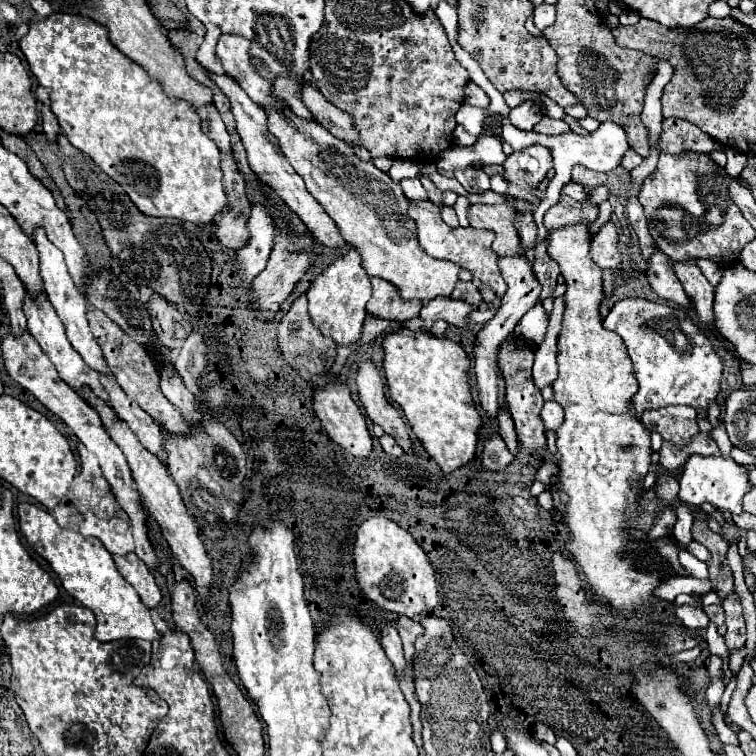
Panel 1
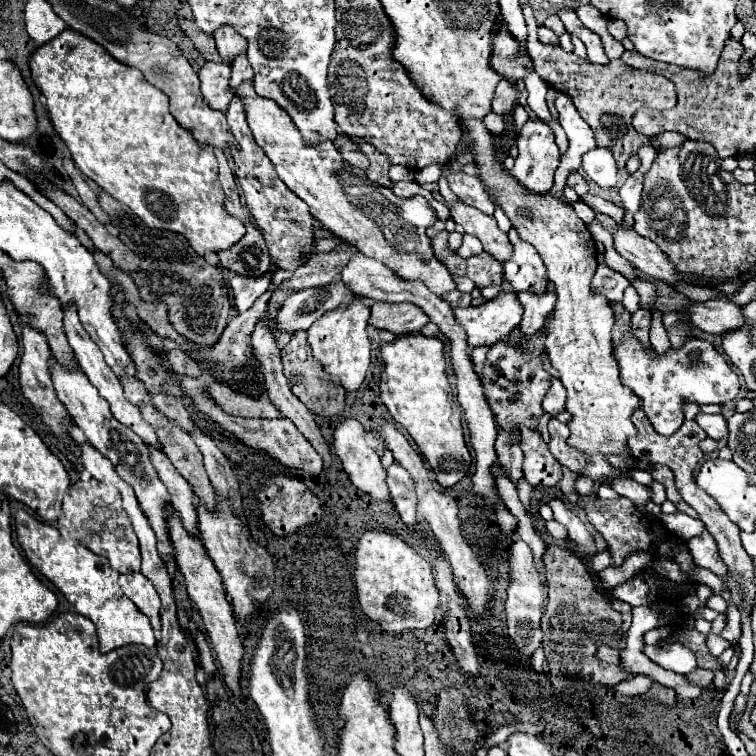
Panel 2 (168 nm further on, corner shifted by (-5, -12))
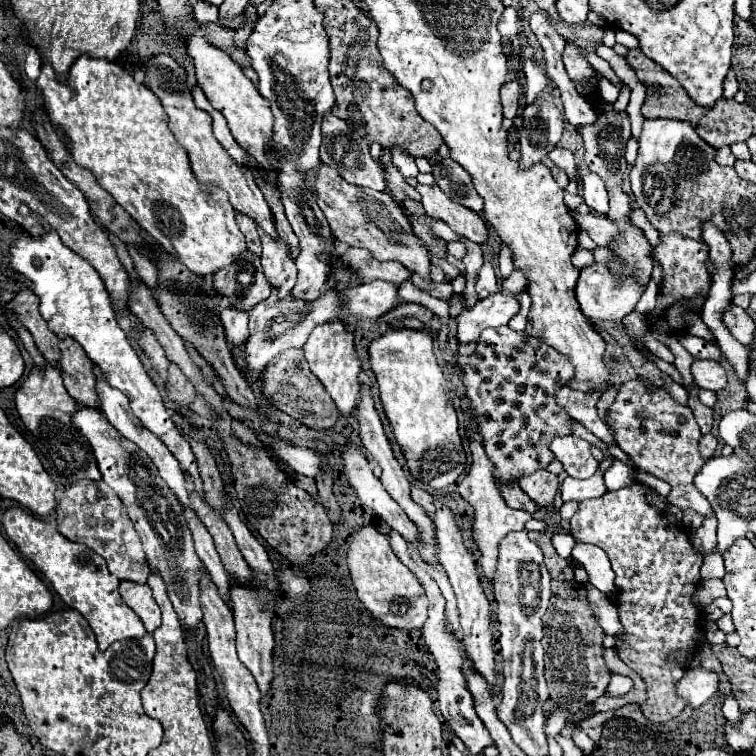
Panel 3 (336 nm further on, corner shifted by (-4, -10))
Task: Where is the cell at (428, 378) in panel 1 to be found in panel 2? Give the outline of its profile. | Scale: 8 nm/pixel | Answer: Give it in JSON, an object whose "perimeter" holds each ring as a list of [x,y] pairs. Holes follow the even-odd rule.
{"perimeter":[[[406,334],[390,344],[382,344],[382,380],[380,398],[390,416],[402,424],[420,454],[436,474],[436,482],[442,488],[454,486],[466,476],[470,468],[470,452],[462,434],[462,410],[454,402],[452,386],[446,380],[444,342],[440,338],[426,338],[422,334]]]}

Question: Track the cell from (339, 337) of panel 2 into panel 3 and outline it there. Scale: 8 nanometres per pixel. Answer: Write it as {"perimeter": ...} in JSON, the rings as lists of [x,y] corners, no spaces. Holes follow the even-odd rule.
{"perimeter":[[[335,320],[335,322],[327,322],[327,324],[319,324],[315,326],[315,330],[311,332],[309,340],[303,346],[305,358],[309,362],[311,372],[323,382],[325,390],[331,394],[331,398],[335,400],[337,408],[341,414],[351,414],[357,398],[359,398],[359,372],[361,372],[361,362],[357,358],[357,350],[355,350],[355,336],[351,330],[345,328],[343,322]]]}

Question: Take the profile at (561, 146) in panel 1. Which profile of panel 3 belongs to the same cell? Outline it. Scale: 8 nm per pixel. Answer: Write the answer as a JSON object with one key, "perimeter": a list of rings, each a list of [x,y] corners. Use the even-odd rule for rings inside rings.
{"perimeter":[[[589,172],[583,176],[583,198],[591,210],[595,210],[597,214],[607,214],[609,194],[601,178],[595,172]]]}

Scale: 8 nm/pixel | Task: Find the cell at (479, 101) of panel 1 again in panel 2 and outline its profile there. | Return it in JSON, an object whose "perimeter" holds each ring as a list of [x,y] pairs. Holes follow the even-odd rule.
{"perimeter":[[[494,112],[486,114],[484,124],[486,124],[486,128],[488,128],[492,134],[496,134],[496,136],[500,136],[500,134],[504,132],[504,118],[502,118],[502,116],[496,116]]]}

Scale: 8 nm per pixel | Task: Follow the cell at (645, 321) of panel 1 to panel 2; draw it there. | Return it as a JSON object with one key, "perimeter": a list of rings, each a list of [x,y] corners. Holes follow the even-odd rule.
{"perimeter":[[[632,330],[624,336],[624,342],[614,348],[614,356],[620,366],[622,382],[642,400],[642,408],[652,422],[654,430],[662,436],[672,436],[682,426],[682,404],[726,404],[736,400],[740,384],[728,362],[706,340],[690,338],[680,350],[668,350],[664,356],[650,358],[642,344],[632,336]]]}

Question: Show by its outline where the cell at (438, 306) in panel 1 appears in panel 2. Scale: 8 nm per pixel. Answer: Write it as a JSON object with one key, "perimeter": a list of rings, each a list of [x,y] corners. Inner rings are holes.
{"perimeter":[[[502,292],[496,298],[468,308],[456,308],[454,316],[468,334],[470,348],[492,346],[500,336],[512,332],[522,320],[522,304],[514,292]]]}

